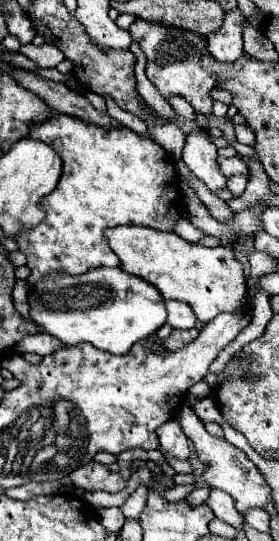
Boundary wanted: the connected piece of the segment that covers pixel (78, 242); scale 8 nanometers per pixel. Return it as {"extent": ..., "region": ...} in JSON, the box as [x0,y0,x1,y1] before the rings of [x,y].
{"extent":[16,113,184,287],"region":[[[56,113],[54,117],[34,127],[34,131],[30,131],[30,137],[50,143],[64,161],[58,187],[42,201],[46,217],[42,219],[42,223],[20,233],[16,239],[18,249],[28,259],[26,267],[30,269],[30,277],[26,279],[26,283],[30,287],[42,283],[44,277],[48,275],[58,275],[58,273],[82,275],[98,267],[120,267],[120,259],[110,249],[108,239],[104,235],[106,229],[118,225],[144,225],[144,227],[172,233],[176,221],[184,217],[184,197],[178,189],[180,179],[174,173],[174,161],[150,137],[144,139],[128,127],[102,129],[96,125],[88,125],[78,117],[62,115],[62,113],[60,115]]]}

